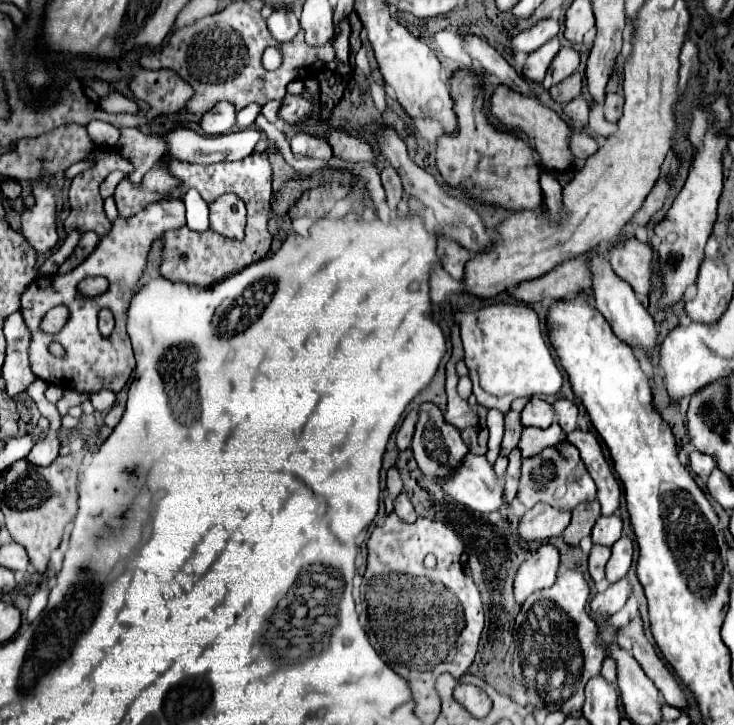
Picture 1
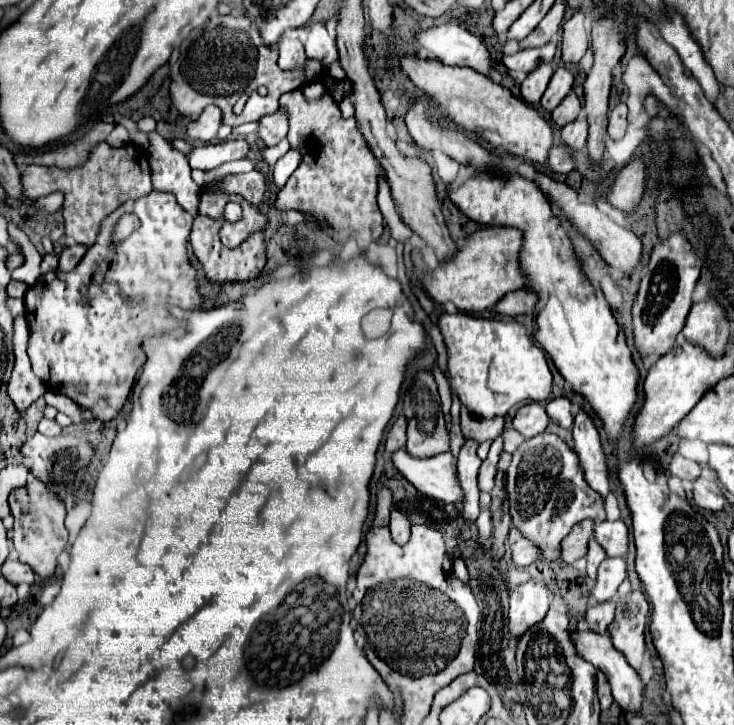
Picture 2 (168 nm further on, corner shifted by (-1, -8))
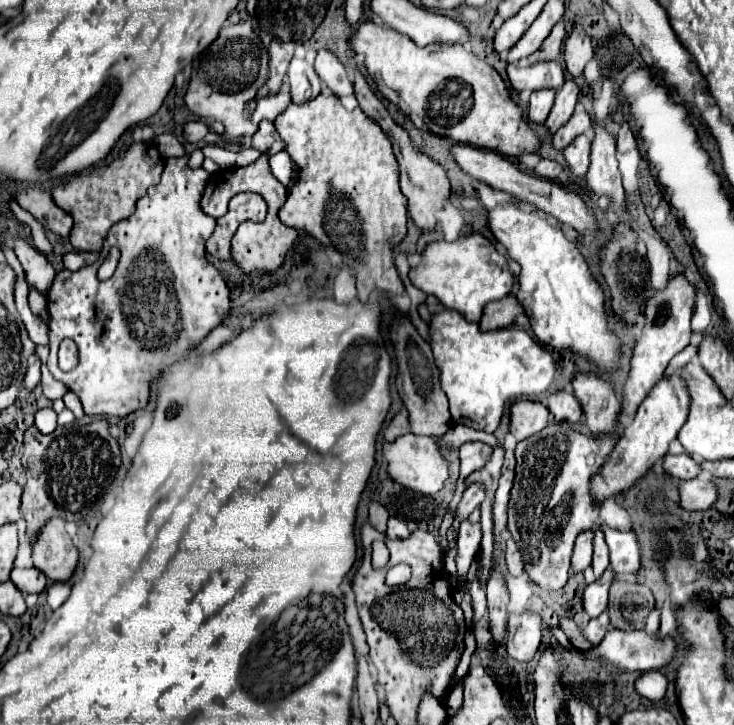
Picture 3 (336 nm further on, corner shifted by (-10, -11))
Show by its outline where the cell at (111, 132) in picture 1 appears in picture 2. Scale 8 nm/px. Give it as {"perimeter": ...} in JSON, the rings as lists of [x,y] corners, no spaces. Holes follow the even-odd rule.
{"perimeter":[[[115,125],[115,129],[107,135],[105,141],[107,141],[109,145],[113,145],[113,147],[121,147],[121,145],[127,145],[127,143],[129,143],[129,133],[127,133],[125,127]]]}

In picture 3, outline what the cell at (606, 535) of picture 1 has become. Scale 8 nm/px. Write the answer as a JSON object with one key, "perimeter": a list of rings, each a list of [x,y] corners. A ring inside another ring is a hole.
{"perimeter":[[[604,528],[604,536],[610,548],[612,570],[616,574],[636,574],[640,570],[640,550],[636,534]]]}

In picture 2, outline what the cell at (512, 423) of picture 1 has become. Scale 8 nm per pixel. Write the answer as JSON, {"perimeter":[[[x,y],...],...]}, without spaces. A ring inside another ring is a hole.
{"perimeter":[[[499,435],[493,445],[491,445],[491,451],[489,451],[489,457],[483,461],[481,469],[479,469],[479,489],[483,491],[491,491],[493,485],[495,485],[495,475],[497,475],[497,463],[499,463],[499,455],[503,451],[503,437]]]}

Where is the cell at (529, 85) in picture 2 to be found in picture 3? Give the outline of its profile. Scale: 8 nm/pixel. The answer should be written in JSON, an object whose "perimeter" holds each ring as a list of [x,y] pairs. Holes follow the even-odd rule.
{"perimeter":[[[536,90],[530,96],[530,108],[528,108],[528,118],[536,124],[544,124],[548,118],[552,104],[554,104],[554,90]]]}

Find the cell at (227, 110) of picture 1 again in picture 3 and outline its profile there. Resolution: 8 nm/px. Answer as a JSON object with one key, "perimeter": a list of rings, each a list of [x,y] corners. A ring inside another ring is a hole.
{"perimeter":[[[196,120],[196,122],[186,122],[186,126],[184,126],[184,140],[186,142],[200,142],[204,136],[208,134],[208,126],[204,124],[204,122],[200,122],[200,120]]]}

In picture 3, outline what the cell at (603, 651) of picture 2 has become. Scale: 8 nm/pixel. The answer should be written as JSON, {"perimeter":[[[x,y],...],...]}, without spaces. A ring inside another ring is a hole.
{"perimeter":[[[560,618],[560,620],[558,620],[558,624],[560,624],[560,628],[564,630],[564,634],[568,636],[570,644],[572,644],[574,648],[584,648],[584,650],[592,648],[592,644],[582,636],[580,628],[576,626],[576,622],[574,622],[572,618]]]}

